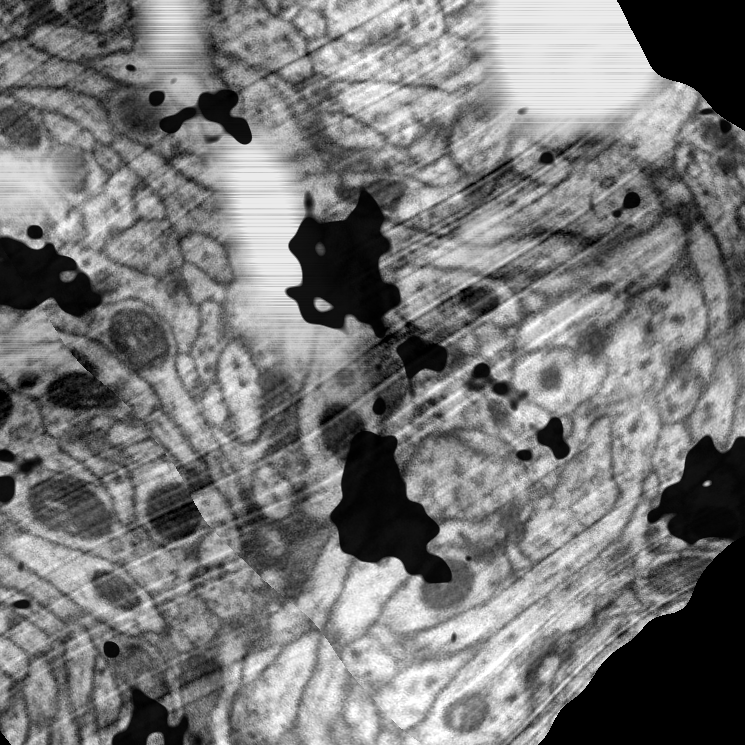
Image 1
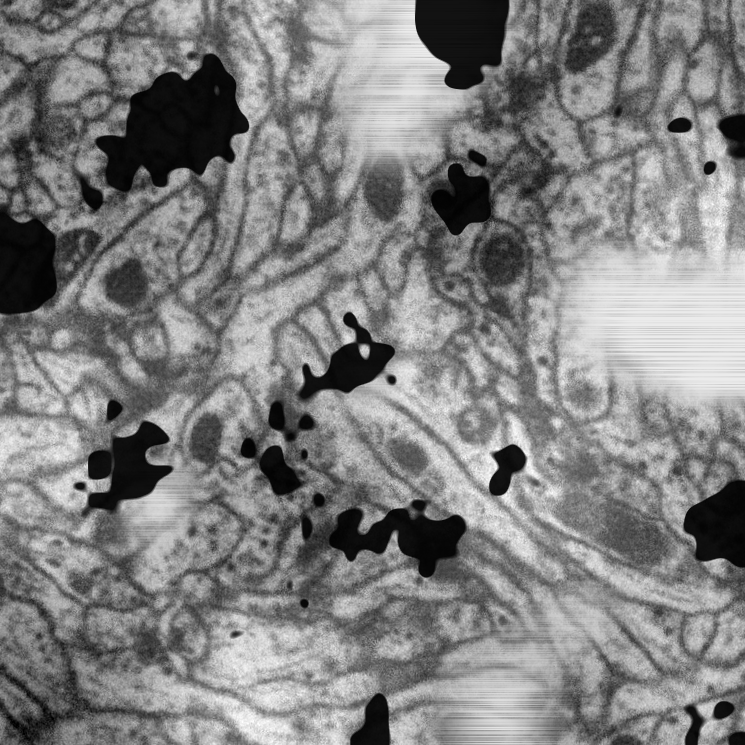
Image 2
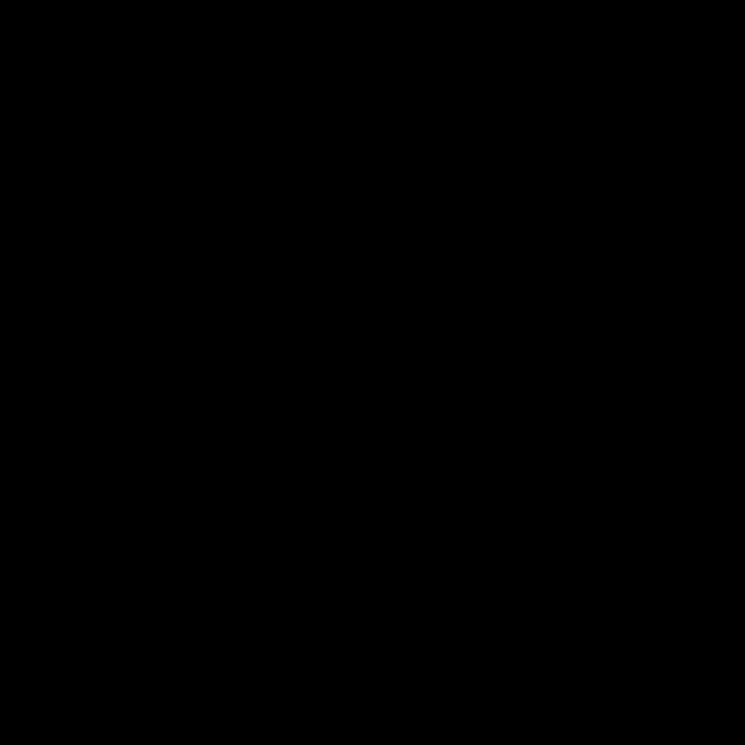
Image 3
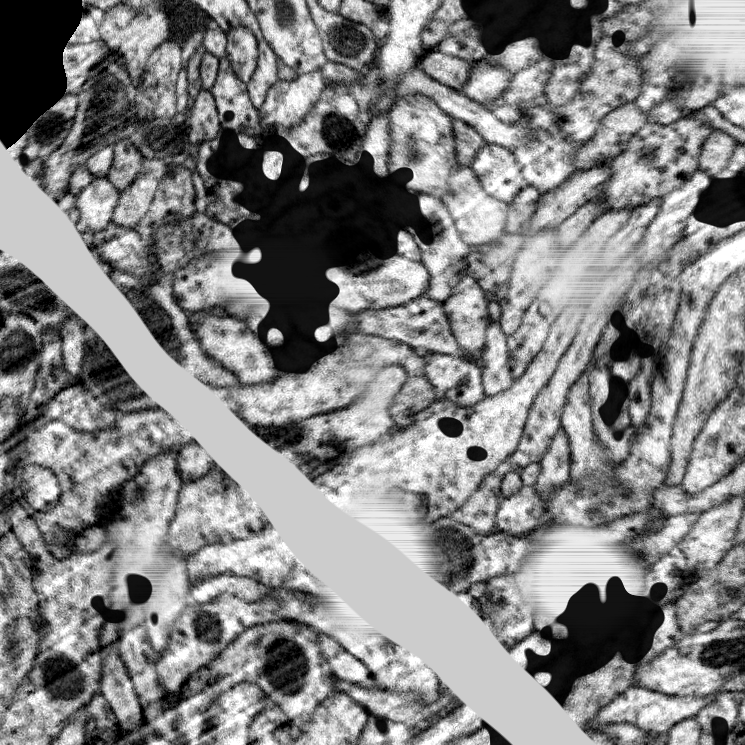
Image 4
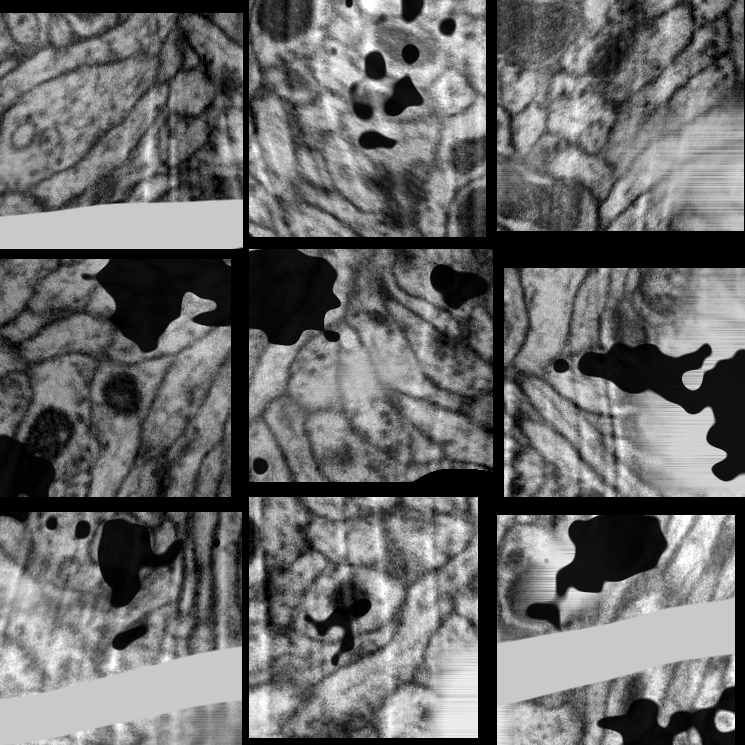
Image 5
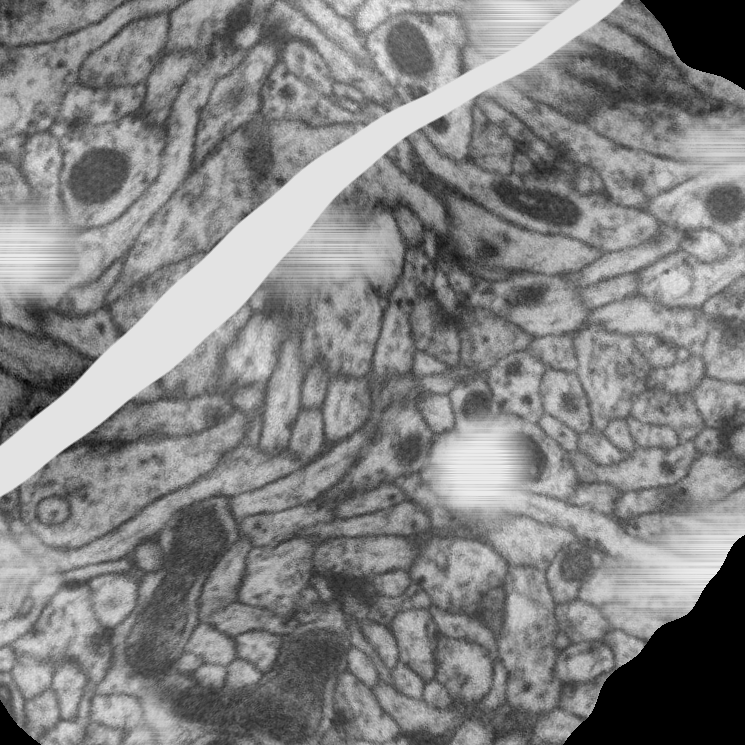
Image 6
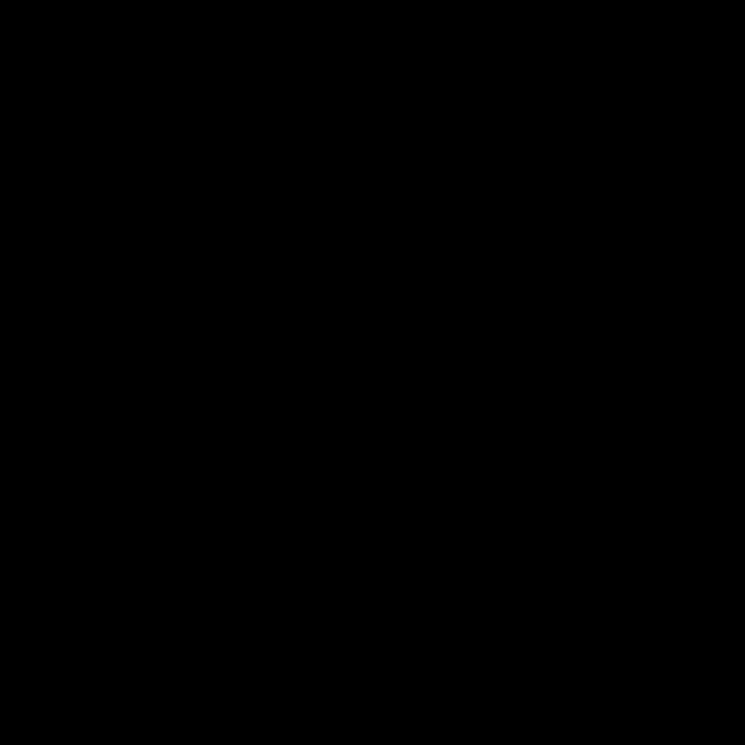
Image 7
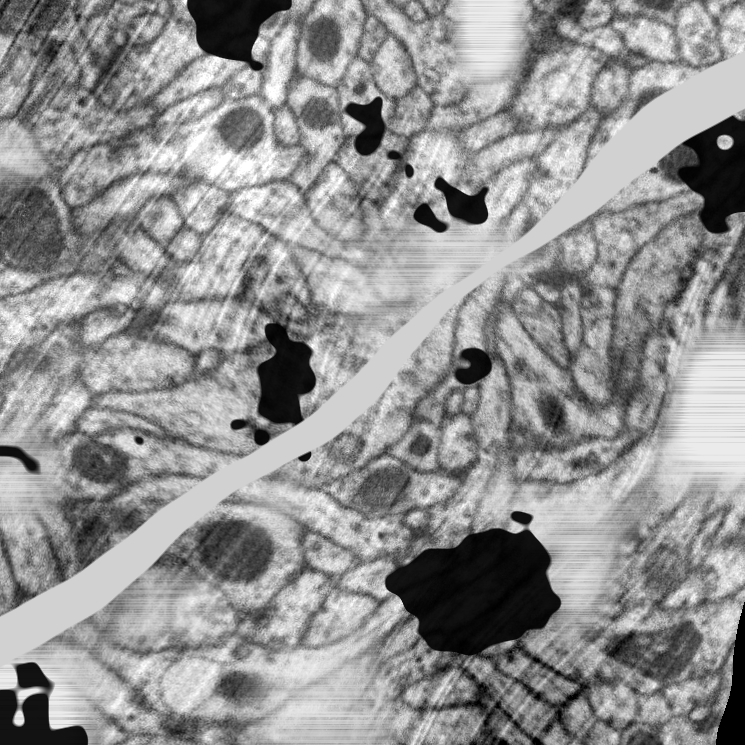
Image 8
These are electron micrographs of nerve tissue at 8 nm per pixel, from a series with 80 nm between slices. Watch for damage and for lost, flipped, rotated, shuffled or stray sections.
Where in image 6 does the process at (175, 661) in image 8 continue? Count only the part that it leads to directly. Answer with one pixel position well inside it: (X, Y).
(22, 97)

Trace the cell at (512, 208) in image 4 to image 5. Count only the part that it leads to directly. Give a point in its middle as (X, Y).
(451, 96)

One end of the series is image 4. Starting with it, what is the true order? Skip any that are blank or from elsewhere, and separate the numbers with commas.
4, 8, 6, 5, 1, 2

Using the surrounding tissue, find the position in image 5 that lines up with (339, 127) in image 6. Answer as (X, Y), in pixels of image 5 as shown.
(153, 604)

